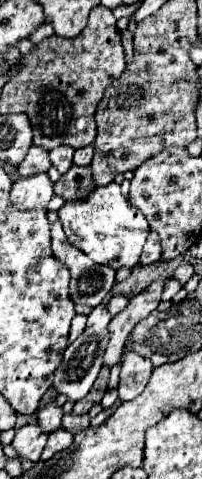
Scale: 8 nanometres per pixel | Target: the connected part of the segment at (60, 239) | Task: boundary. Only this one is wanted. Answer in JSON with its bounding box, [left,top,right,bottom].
[51,220,115,308]

